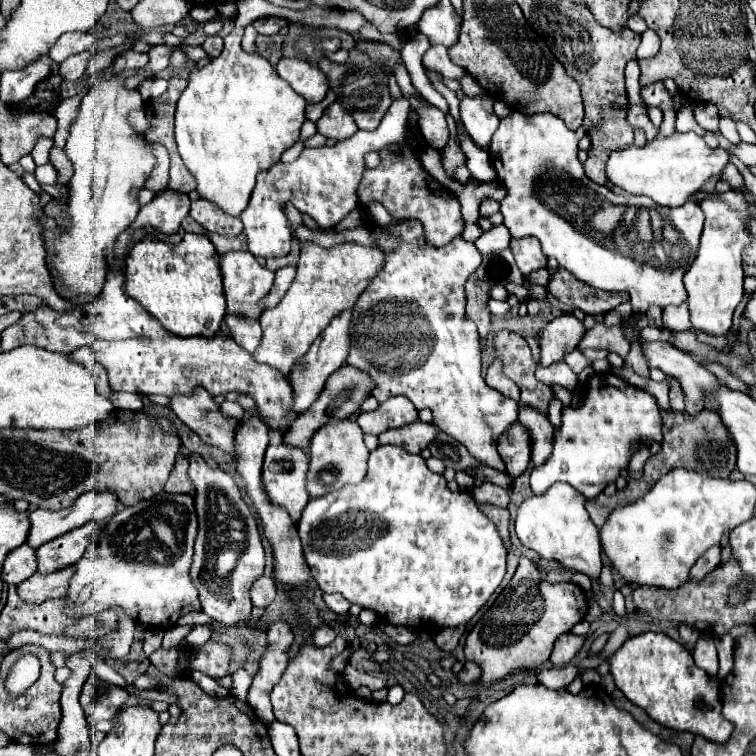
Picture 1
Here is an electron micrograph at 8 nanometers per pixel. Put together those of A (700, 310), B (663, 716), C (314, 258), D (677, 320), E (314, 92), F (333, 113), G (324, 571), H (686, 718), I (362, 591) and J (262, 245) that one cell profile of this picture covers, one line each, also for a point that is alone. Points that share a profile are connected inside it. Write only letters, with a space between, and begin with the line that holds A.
A
B H
C
D
E
F
G I
J

